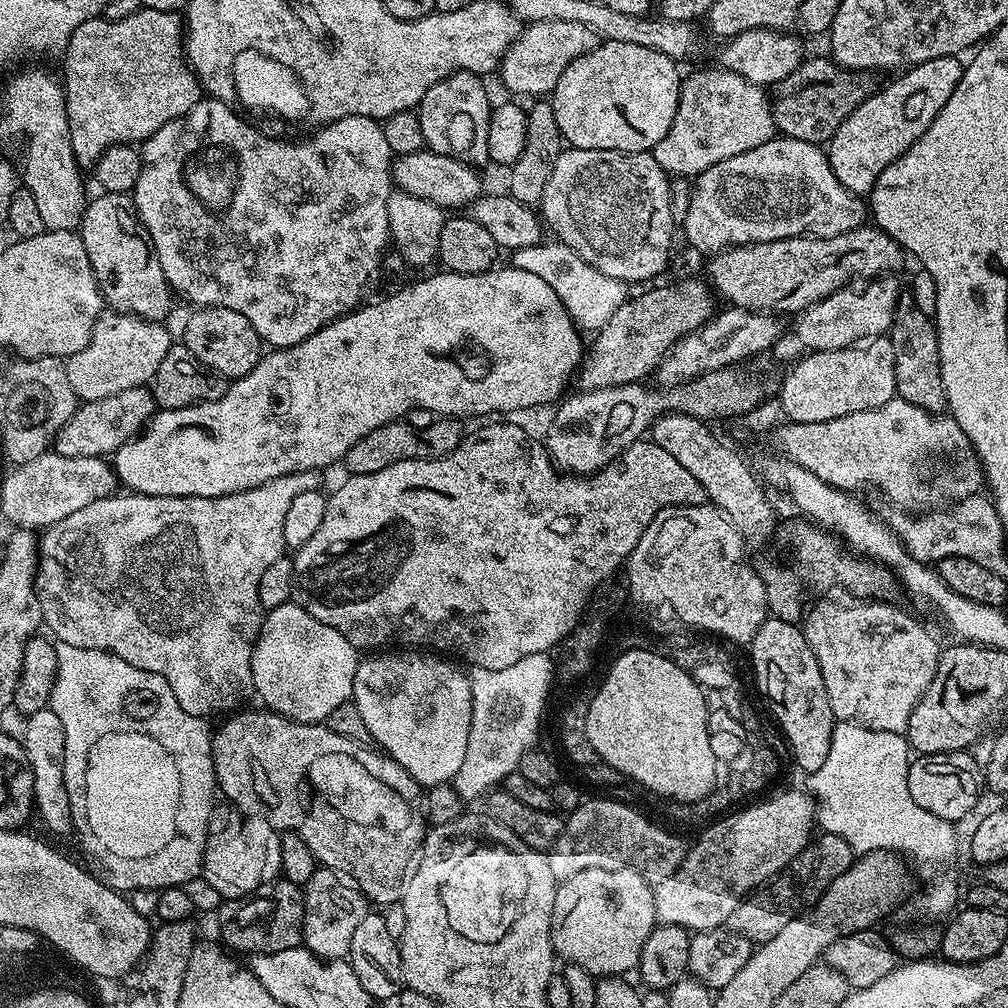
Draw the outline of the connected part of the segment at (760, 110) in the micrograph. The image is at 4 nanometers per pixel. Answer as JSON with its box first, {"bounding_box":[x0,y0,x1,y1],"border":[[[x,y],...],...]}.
{"bounding_box":[651,66,776,178],"border":[[[719,66],[696,72],[693,76],[685,75],[674,122],[666,138],[652,149],[651,156],[664,172],[673,177],[695,178],[714,166],[714,162],[722,162],[726,158],[734,158],[734,154],[762,146],[773,139],[776,132],[772,101],[769,93],[764,92],[767,91],[761,85]]]}

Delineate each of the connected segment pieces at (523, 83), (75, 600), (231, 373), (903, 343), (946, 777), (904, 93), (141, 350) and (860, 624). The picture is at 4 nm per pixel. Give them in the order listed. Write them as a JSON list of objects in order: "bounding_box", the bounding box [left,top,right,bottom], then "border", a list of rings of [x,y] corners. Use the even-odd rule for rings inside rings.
[{"bounding_box":[498,20,598,98],"border":[[[543,20],[537,24],[528,24],[521,31],[506,54],[500,60],[498,77],[512,92],[531,98],[547,97],[558,86],[558,78],[574,58],[590,54],[598,43],[598,37],[582,22],[564,22],[562,20]]]},{"bounding_box":[36,472,321,718],"border":[[[295,472],[274,478],[260,488],[210,498],[147,496],[141,492],[123,494],[124,496],[113,494],[98,502],[90,502],[90,506],[82,506],[82,510],[70,514],[70,518],[62,518],[62,522],[52,525],[38,540],[36,593],[42,606],[43,627],[49,628],[47,631],[59,643],[112,652],[122,658],[122,662],[138,666],[138,670],[146,670],[166,678],[166,682],[170,682],[170,690],[174,690],[174,698],[178,698],[178,706],[182,706],[186,714],[213,718],[212,716],[218,715],[219,712],[231,713],[237,707],[235,704],[244,695],[249,695],[252,687],[252,647],[256,645],[260,623],[264,620],[264,612],[258,598],[258,581],[273,562],[278,562],[278,558],[285,555],[282,521],[286,518],[290,502],[294,502],[298,494],[306,494],[306,490],[319,489],[321,485],[318,477],[316,472]]]},{"bounding_box":[182,308,262,378],"border":[[[201,308],[184,324],[182,343],[207,368],[213,368],[222,375],[235,378],[250,374],[262,355],[262,341],[254,326],[238,310],[229,308]]]},{"bounding_box":[890,290,948,413],"border":[[[904,290],[900,293],[890,339],[894,346],[896,396],[927,412],[943,413],[948,407],[948,399],[946,386],[942,382],[940,339],[936,333],[933,317],[922,314],[922,310],[914,306],[911,291]]]},{"bounding_box":[908,750,982,822],"border":[[[965,750],[929,756],[917,755],[908,766],[910,798],[914,798],[914,802],[918,802],[922,810],[930,810],[930,814],[943,820],[959,822],[966,819],[980,796],[980,788],[982,792],[982,764],[972,754]]]},{"bounding_box":[826,57,964,197],"border":[[[957,57],[930,58],[930,62],[914,64],[901,71],[897,80],[866,97],[850,118],[838,126],[826,145],[828,161],[838,182],[855,196],[867,197],[874,182],[878,182],[878,174],[926,134],[930,122],[938,118],[942,106],[946,106],[950,94],[954,94],[954,86],[958,86],[963,73],[964,64]]]},{"bounding_box":[64,310,174,401],"border":[[[105,310],[94,322],[90,342],[72,356],[67,357],[64,369],[66,378],[81,401],[110,398],[122,390],[151,385],[162,358],[172,349],[174,337],[160,322],[128,316],[125,312]]]},{"bounding_box":[802,602,942,733],"border":[[[892,602],[848,603],[852,604],[820,604],[802,620],[804,637],[818,658],[822,682],[826,682],[830,710],[840,722],[861,724],[870,730],[907,733],[910,714],[914,714],[914,706],[918,706],[934,678],[934,670],[938,670],[942,644],[910,613],[895,608]]]}]

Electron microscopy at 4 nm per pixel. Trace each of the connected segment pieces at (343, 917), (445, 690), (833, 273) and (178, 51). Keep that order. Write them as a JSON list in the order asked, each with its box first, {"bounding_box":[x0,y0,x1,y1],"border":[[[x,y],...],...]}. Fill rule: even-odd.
[{"bounding_box":[304,867,369,960],"border":[[[317,867],[317,870],[305,884],[304,893],[304,942],[321,960],[342,960],[350,950],[350,938],[354,938],[354,930],[358,922],[368,915],[369,901],[364,899],[363,892],[355,884],[349,882],[341,873],[333,868]]]},{"bounding_box":[351,650,471,789],"border":[[[384,650],[365,656],[356,665],[351,703],[358,706],[372,740],[414,777],[421,789],[455,781],[470,738],[471,679],[447,664],[447,659],[420,650]]]},{"bounding_box":[707,226,906,314],"border":[[[861,226],[833,236],[791,236],[774,242],[725,248],[723,252],[715,253],[709,260],[712,261],[708,264],[707,279],[715,295],[721,301],[728,300],[724,302],[731,307],[748,308],[752,312],[799,314],[811,304],[817,304],[822,298],[834,294],[839,288],[849,287],[853,282],[899,273],[899,268],[903,266],[904,260],[906,261],[906,253],[898,242],[894,242],[894,238],[890,238],[890,234],[884,232],[883,228]]]},{"bounding_box":[62,6,202,169],"border":[[[141,6],[129,17],[121,18],[118,21],[110,21],[105,18],[93,18],[82,22],[70,34],[70,42],[66,50],[62,53],[64,60],[64,76],[62,75],[62,87],[64,89],[64,101],[68,111],[68,121],[70,122],[70,146],[74,146],[74,158],[81,169],[91,169],[98,162],[98,158],[105,150],[115,144],[139,145],[148,140],[155,132],[162,130],[166,122],[174,122],[174,118],[183,118],[185,114],[202,99],[202,87],[195,72],[189,67],[185,57],[185,21],[180,12],[167,12],[166,10],[154,10]]]}]

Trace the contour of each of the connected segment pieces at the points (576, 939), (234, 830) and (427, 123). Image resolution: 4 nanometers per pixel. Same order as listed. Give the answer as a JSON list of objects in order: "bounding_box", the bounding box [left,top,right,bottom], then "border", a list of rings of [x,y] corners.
[{"bounding_box":[550,868,657,978],"border":[[[633,868],[582,870],[574,874],[574,878],[559,881],[550,930],[552,950],[559,959],[561,956],[564,964],[582,966],[582,970],[597,978],[623,977],[631,968],[633,971],[639,965],[642,946],[656,929],[657,923],[654,888],[642,873],[635,872]]]},{"bounding_box":[201,807,281,899],"border":[[[215,807],[212,812],[206,850],[203,852],[203,866],[201,875],[204,880],[210,883],[220,894],[221,899],[236,899],[238,897],[253,895],[263,884],[271,883],[279,877],[281,873],[281,842],[279,831],[272,826],[264,817],[256,814],[248,816],[244,820],[244,815],[239,809]]]},{"bounding_box":[418,72,494,166],"border":[[[455,72],[434,82],[434,86],[430,86],[430,90],[426,90],[426,94],[420,99],[418,105],[418,115],[422,122],[422,138],[427,151],[437,152],[473,166],[489,163],[486,141],[490,134],[490,114],[494,104],[493,101],[488,101],[488,92],[480,80],[483,79],[475,72]]]}]

